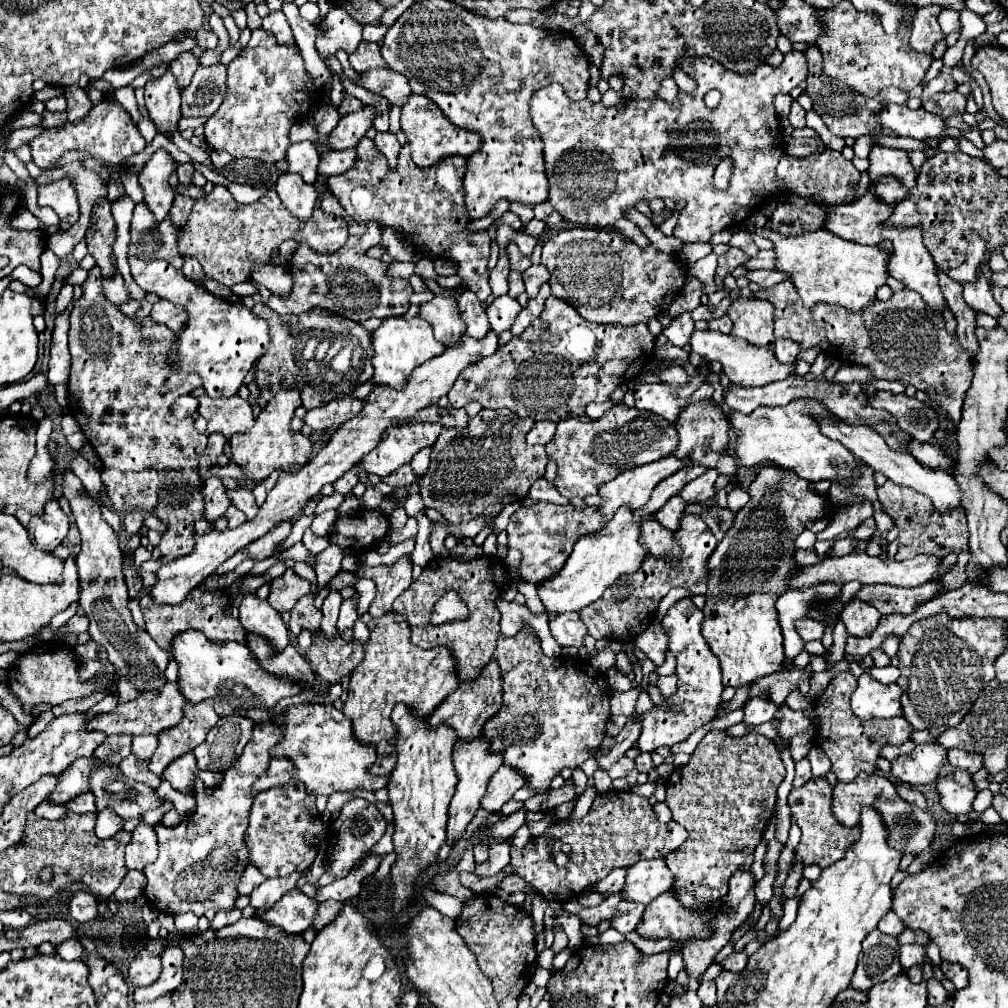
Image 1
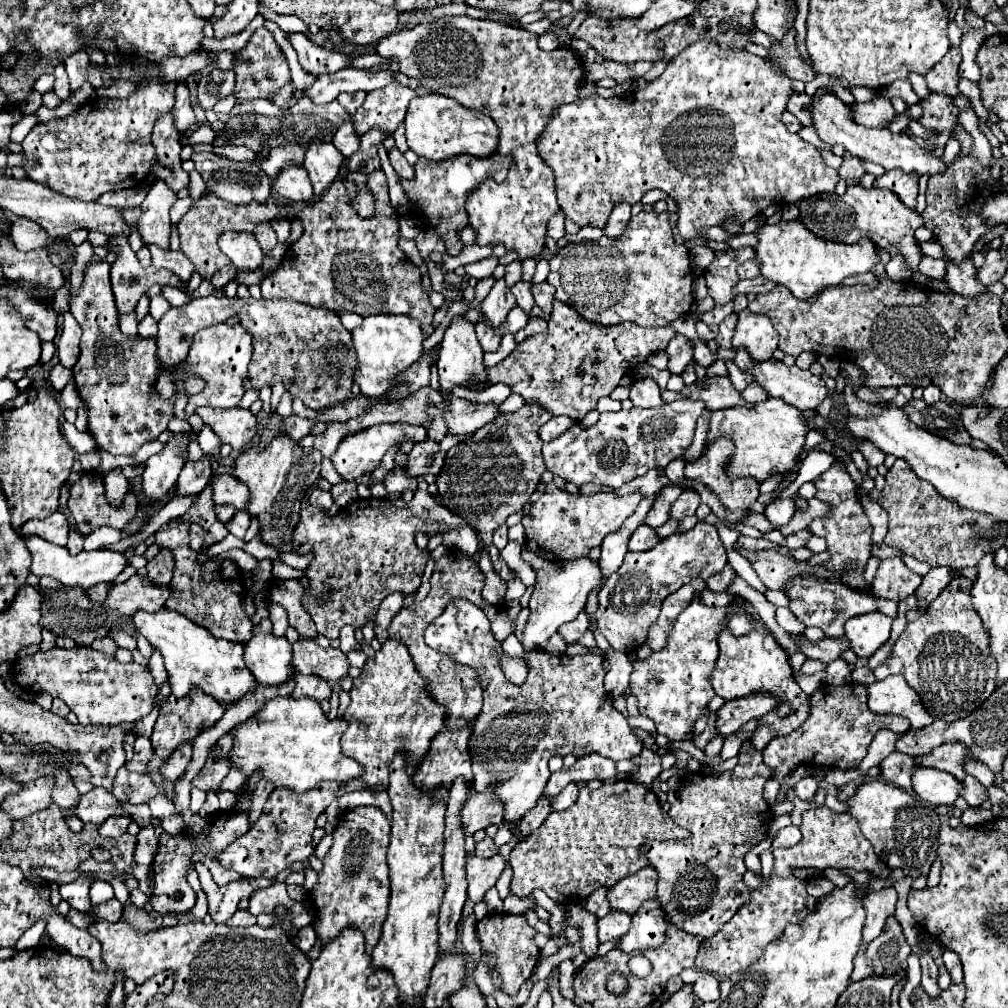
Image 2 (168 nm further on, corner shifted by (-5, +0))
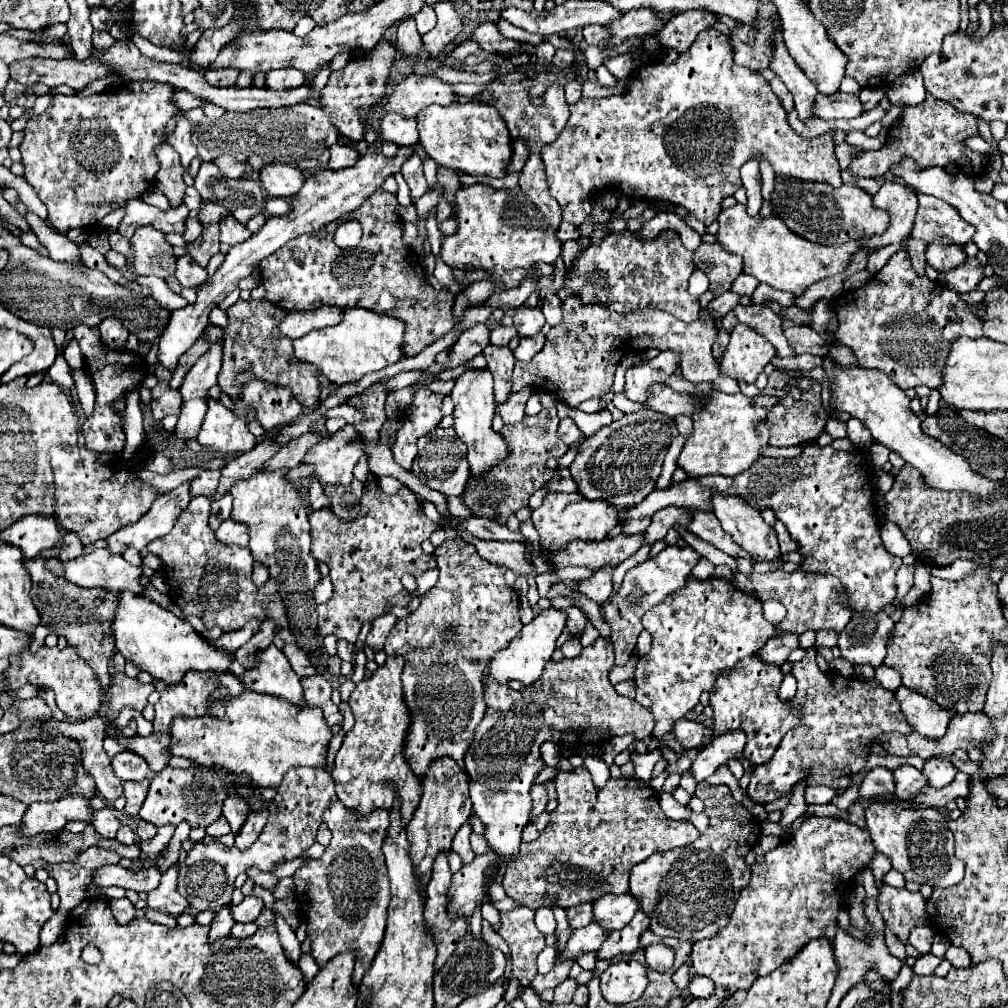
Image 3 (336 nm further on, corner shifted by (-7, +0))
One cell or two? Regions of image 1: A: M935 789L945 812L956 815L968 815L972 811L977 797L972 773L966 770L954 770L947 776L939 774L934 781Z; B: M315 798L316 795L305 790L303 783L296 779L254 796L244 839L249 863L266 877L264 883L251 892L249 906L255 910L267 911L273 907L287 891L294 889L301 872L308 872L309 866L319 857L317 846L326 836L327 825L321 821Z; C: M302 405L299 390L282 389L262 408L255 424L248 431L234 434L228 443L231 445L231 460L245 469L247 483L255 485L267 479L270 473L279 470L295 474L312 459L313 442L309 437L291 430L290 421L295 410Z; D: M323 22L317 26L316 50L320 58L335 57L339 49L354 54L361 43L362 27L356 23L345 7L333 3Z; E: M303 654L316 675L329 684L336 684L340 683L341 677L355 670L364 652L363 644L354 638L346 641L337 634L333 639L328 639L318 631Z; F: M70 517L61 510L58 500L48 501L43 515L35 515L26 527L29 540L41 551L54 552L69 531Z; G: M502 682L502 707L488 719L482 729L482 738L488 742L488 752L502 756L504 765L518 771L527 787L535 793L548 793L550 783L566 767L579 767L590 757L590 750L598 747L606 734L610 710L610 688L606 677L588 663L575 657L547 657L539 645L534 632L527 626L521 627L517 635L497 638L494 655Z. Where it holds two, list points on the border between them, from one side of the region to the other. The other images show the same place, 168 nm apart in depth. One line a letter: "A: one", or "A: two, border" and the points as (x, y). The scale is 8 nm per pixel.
A: one
B: two, border (300, 872), (283, 876), (266, 878)
C: one
D: one
E: one
F: one
G: one

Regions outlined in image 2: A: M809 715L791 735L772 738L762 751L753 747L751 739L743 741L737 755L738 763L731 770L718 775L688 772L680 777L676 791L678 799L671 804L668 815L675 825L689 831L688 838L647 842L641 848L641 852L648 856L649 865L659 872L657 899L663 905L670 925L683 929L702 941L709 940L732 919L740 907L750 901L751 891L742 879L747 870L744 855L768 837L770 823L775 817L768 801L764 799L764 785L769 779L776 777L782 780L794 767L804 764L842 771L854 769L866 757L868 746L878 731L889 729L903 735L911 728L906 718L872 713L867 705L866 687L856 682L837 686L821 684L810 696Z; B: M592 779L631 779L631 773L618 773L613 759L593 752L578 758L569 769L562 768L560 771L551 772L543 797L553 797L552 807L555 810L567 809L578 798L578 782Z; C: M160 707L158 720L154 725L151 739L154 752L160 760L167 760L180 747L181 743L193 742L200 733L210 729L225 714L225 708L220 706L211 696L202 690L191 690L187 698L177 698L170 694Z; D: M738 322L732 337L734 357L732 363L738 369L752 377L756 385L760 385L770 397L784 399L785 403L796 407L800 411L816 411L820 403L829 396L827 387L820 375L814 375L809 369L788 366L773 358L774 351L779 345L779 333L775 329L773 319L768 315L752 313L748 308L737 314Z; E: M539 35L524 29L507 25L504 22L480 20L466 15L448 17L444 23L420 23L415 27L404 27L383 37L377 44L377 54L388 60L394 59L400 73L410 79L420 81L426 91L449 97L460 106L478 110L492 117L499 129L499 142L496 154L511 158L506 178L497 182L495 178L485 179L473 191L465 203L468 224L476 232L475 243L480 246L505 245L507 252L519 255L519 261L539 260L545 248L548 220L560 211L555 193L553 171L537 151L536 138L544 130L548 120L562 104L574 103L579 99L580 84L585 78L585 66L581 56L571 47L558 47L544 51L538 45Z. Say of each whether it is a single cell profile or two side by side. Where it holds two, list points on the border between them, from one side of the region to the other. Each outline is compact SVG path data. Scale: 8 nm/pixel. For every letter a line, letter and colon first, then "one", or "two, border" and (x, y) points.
A: two, border (762, 751), (762, 759), (774, 769), (774, 776)
B: two, border (577, 783), (575, 781), (568, 782), (553, 798)
C: one
D: two, border (734, 348), (736, 346), (743, 346), (755, 359), (772, 358)
E: one

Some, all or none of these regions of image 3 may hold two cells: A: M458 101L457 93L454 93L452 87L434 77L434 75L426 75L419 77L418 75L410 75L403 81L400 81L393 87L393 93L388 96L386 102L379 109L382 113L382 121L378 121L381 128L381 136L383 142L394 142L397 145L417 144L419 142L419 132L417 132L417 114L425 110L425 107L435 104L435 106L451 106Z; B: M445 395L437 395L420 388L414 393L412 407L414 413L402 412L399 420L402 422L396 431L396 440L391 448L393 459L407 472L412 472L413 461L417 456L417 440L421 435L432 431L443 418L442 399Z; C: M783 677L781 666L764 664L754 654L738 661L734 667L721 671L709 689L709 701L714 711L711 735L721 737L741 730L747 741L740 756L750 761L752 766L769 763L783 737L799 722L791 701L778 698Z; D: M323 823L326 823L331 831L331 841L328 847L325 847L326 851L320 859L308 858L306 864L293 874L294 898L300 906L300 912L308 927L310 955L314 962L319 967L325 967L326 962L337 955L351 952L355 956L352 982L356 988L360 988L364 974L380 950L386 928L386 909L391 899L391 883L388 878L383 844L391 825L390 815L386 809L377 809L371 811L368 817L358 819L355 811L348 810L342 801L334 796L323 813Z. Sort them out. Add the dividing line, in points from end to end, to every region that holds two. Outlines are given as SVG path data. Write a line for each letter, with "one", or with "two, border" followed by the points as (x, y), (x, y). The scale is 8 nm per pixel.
A: two, border (382, 114), (395, 111), (406, 116), (416, 116)
B: one
C: one
D: one

